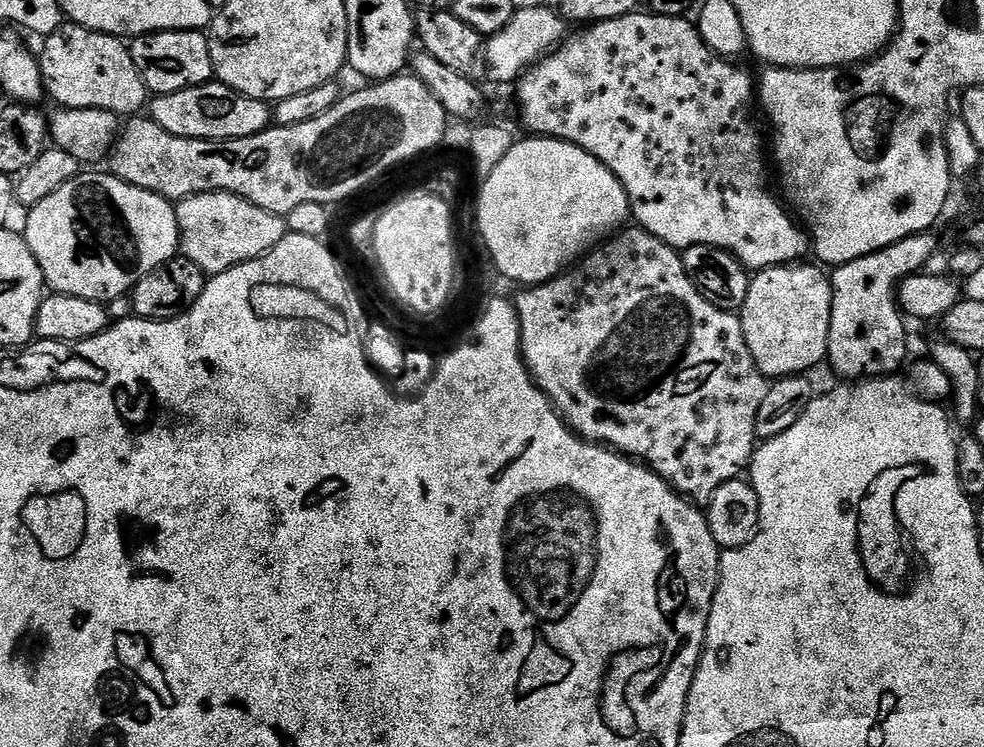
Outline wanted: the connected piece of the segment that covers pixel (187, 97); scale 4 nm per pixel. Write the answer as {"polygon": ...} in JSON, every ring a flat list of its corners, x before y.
{"polygon":[[219,82,199,84,170,94,153,95,150,119,162,130,187,140,237,140,265,132,273,123,272,108,265,101,234,92]]}

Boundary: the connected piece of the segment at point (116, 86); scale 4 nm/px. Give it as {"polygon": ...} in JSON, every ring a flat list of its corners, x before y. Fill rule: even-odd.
{"polygon":[[65,22,43,44,38,61,44,91,57,100,61,109,97,108,128,118,149,103,149,90,138,74,138,66,134,66,129,45,121,37]]}

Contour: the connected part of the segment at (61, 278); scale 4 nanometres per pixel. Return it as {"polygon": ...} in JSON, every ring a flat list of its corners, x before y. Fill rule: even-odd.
{"polygon":[[84,170,66,186,58,186,50,198,42,198,27,213,22,235,53,293,107,302,131,293,134,285,158,266,175,260,180,252,180,227,173,201,127,184,107,171]]}

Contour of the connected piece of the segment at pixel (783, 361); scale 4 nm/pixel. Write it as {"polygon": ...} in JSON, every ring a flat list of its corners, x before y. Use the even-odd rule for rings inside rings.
{"polygon":[[808,262,761,268,749,279,746,302,738,315,746,346,765,378,808,374,811,368,825,363,832,317,832,281,823,267,804,263]]}

